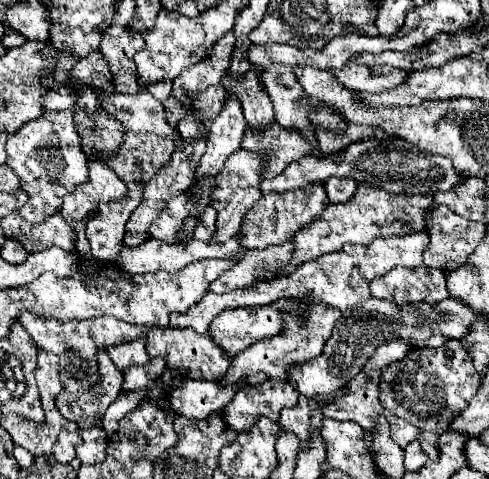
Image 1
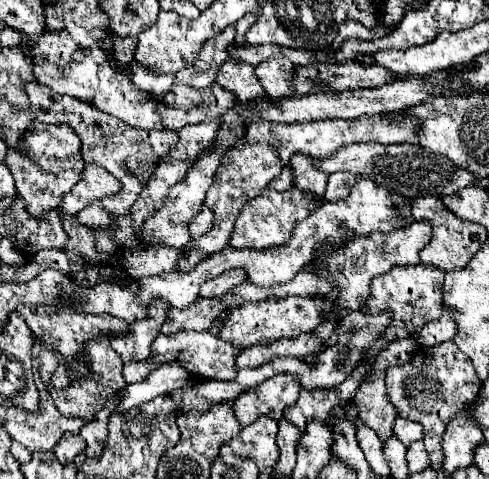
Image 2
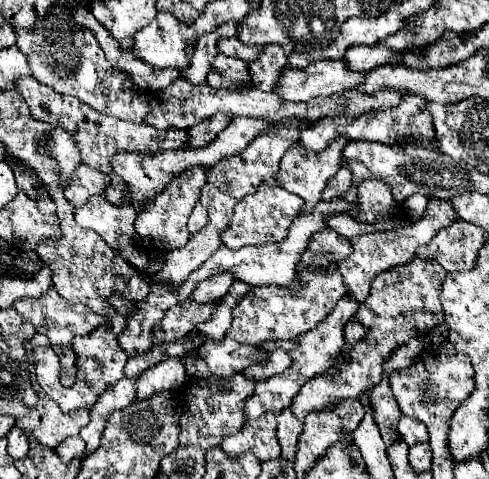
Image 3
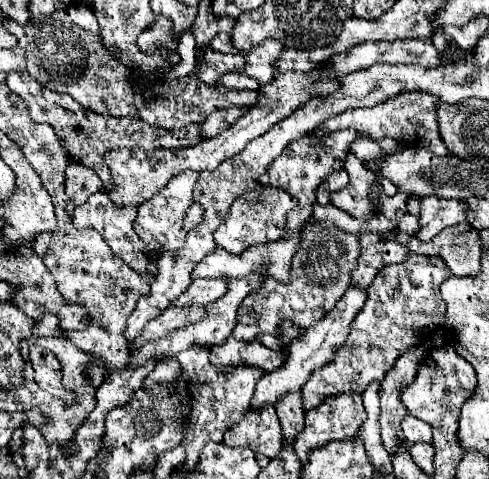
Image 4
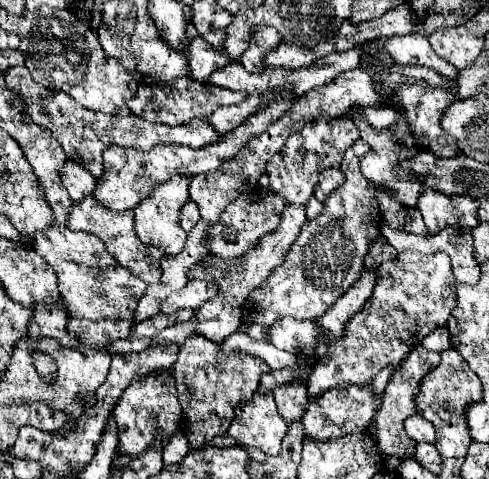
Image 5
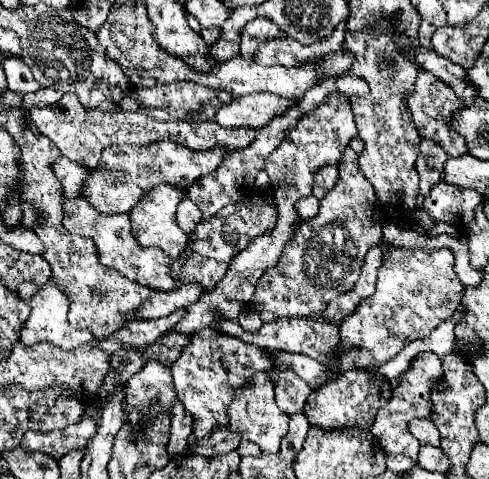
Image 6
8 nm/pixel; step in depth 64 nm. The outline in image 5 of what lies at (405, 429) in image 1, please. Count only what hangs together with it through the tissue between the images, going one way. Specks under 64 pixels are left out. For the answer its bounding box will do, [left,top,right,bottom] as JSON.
[404,414,436,444]

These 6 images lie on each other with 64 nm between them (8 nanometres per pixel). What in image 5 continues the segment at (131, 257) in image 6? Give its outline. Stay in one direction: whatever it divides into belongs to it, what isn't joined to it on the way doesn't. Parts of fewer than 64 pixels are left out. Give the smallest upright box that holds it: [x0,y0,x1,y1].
[68,196,164,284]

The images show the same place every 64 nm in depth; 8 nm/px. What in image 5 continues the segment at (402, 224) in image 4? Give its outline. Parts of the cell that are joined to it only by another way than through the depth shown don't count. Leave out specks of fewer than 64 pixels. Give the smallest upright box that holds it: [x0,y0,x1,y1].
[404,208,427,235]

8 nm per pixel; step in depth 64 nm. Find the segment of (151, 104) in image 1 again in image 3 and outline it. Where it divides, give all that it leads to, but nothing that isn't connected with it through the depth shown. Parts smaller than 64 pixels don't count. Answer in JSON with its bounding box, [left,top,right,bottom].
[16,18,148,122]

